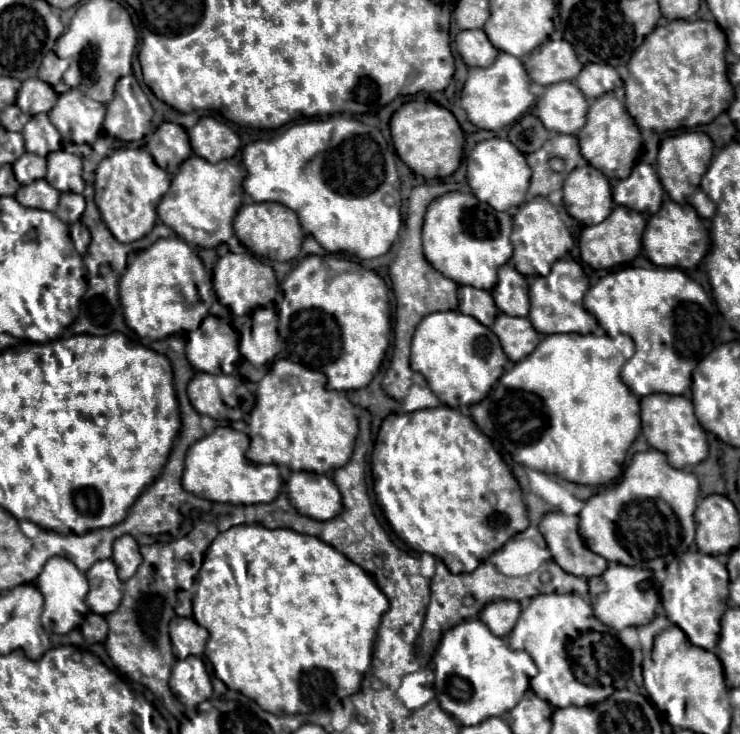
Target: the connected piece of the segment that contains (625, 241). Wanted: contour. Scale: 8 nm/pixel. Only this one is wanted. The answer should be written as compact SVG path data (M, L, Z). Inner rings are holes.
M616 206L604 222L594 224L594 226L586 226L582 230L582 234L580 234L582 260L588 266L592 266L594 270L606 270L606 268L614 268L614 266L632 262L640 252L640 238L642 238L644 226L646 226L646 220L640 212L634 212L624 206Z

